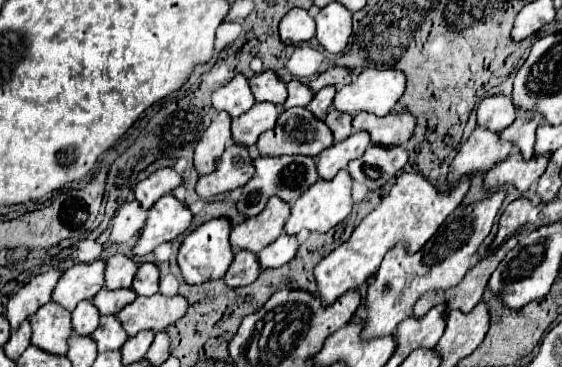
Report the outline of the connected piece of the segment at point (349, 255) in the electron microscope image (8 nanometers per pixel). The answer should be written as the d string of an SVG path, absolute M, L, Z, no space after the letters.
M402 174L396 180L396 186L390 190L390 194L380 202L380 206L374 212L370 212L358 224L352 236L316 264L314 278L318 284L322 304L332 304L346 290L354 290L362 286L368 278L372 278L378 272L378 266L382 264L386 252L390 252L398 242L406 244L408 254L422 248L426 240L440 228L446 216L456 206L460 206L464 194L468 192L468 186L468 180L460 180L460 184L450 192L438 194L438 190L422 174Z

